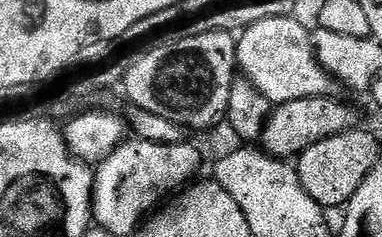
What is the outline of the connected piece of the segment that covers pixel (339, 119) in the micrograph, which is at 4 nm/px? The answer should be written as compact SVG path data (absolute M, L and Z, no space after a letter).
M335 96L294 99L290 103L275 106L264 125L262 149L269 157L292 159L304 152L306 147L326 139L330 135L345 133L361 124L360 113Z

